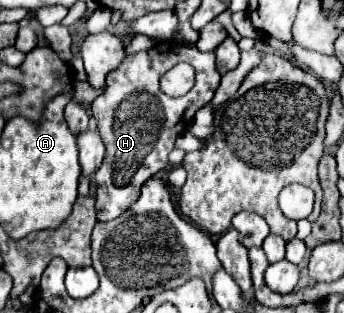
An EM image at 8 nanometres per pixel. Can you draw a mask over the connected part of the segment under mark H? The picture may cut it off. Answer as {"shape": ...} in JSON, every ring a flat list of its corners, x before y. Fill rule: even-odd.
{"shape":[[177,40,161,42,145,52,125,56,121,66,107,76,103,94,91,104,97,130,105,144,105,160,95,172,99,220,105,222,121,216,139,198,145,180,169,166,167,156,173,150,173,142,181,130,187,130,187,108,189,118,193,118,195,112,213,98,219,80,221,74,215,68,213,52,199,52,195,46],[179,62,187,62,195,68,195,86,185,96,171,98,159,90,159,78]]}

